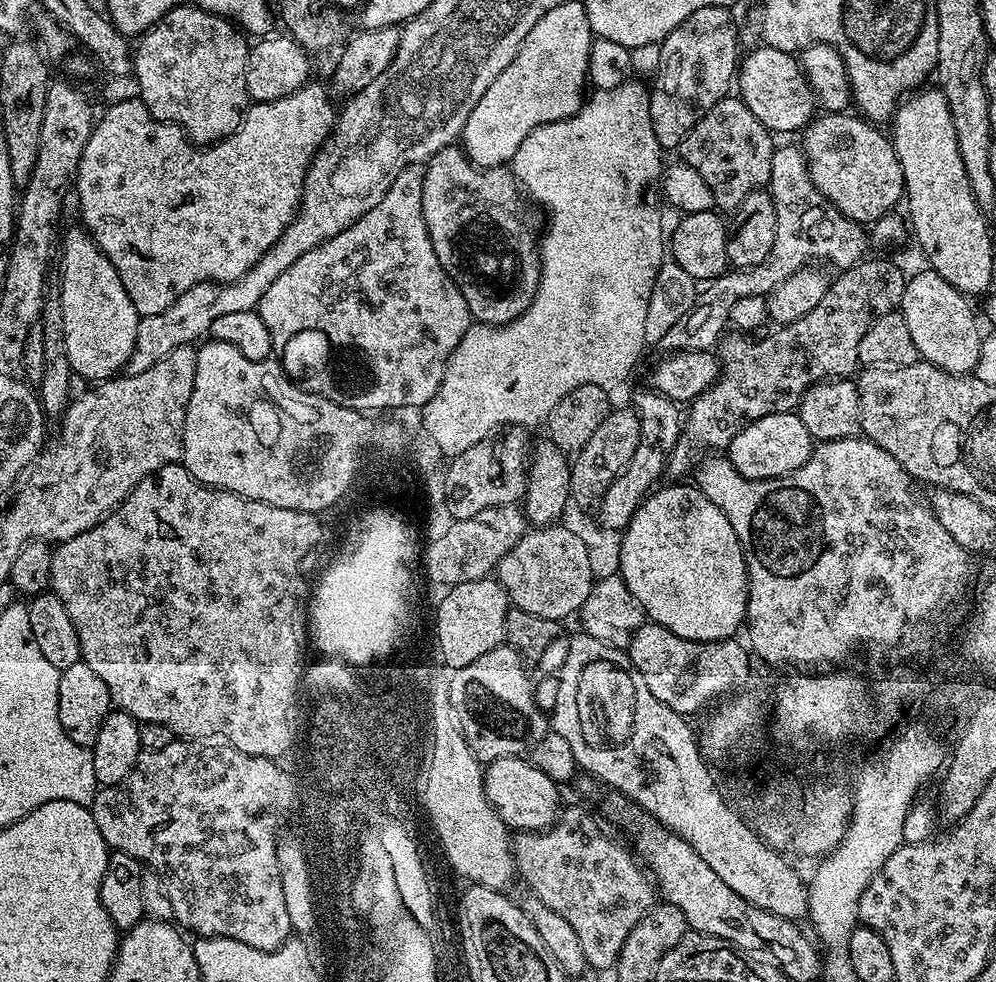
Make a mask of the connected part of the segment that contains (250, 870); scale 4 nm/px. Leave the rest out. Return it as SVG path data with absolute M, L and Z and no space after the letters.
M176 738L173 739L170 746L162 746L162 750L141 751L140 756L136 759L134 770L130 770L130 774L125 780L101 787L90 805L92 817L94 822L98 822L98 830L102 830L102 838L108 844L109 849L130 854L145 865L151 866L153 864L157 868L153 869L166 877L171 888L168 897L174 906L174 920L181 929L187 930L189 933L191 933L190 931L196 932L192 934L197 937L234 938L238 942L246 942L246 946L254 946L254 950L272 952L276 948L281 948L293 935L290 913L286 910L286 898L282 896L280 867L276 861L276 844L273 840L273 833L284 819L293 815L298 804L297 781L293 777L291 780L276 764L279 763L267 756L242 754L242 750L238 750L227 742L205 742Z

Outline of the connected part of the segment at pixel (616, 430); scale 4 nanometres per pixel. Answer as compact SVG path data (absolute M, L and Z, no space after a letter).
M613 407L606 418L594 430L590 442L581 452L575 453L570 467L570 496L580 508L595 509L600 499L606 494L606 490L626 470L626 466L634 458L634 450L638 450L640 441L640 413L635 407Z

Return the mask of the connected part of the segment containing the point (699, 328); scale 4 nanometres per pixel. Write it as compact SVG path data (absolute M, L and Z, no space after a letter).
M788 144L785 148L777 147L773 151L767 187L772 193L774 210L778 214L778 231L774 233L774 246L770 246L770 254L766 254L758 266L729 270L711 281L705 287L708 289L705 292L703 289L697 295L693 308L663 335L659 347L665 353L707 352L715 349L729 327L734 302L738 302L738 298L767 297L799 268L819 262L821 265L833 264L836 270L843 270L853 268L865 259L867 252L864 251L870 247L870 236L865 225L846 218L838 206L834 206L816 189L810 178L808 159L797 145L795 148Z

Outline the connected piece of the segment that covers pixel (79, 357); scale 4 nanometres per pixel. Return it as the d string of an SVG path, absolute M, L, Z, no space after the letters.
M83 227L69 230L58 264L59 260L58 295L66 330L66 354L70 354L72 371L90 382L111 380L134 354L141 315L134 302L130 302L130 294L126 294L126 286L122 286L118 270L114 270L110 258L106 258Z

